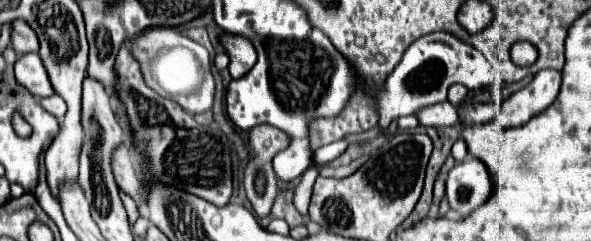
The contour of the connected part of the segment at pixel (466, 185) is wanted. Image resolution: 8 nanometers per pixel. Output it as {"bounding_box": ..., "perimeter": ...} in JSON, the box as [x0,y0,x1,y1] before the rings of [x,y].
{"bounding_box":[446,156,492,218],"perimeter":[[[468,156],[464,162],[458,162],[446,178],[446,198],[450,208],[466,218],[478,206],[482,206],[492,196],[492,176],[484,162],[474,156]]]}

